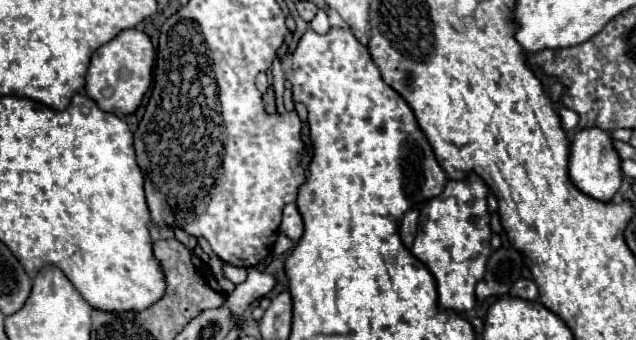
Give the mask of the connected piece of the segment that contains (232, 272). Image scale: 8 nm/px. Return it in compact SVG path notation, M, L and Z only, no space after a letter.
M224 264L224 276L226 276L230 282L234 282L234 284L244 282L246 274L248 274L248 272L246 272L244 268L238 268L238 266L232 266L232 264Z

